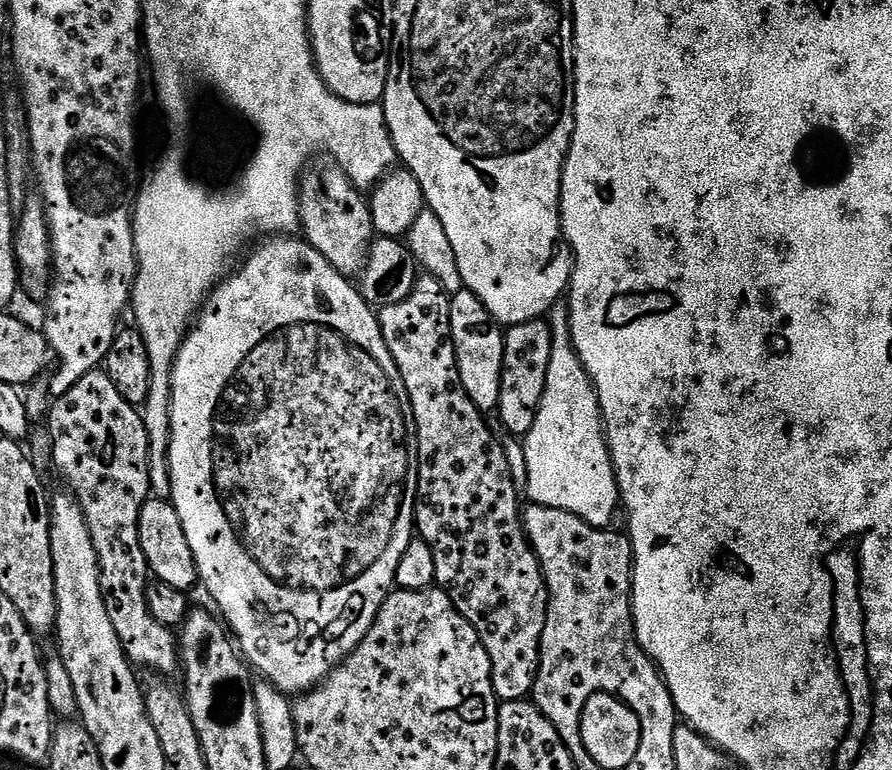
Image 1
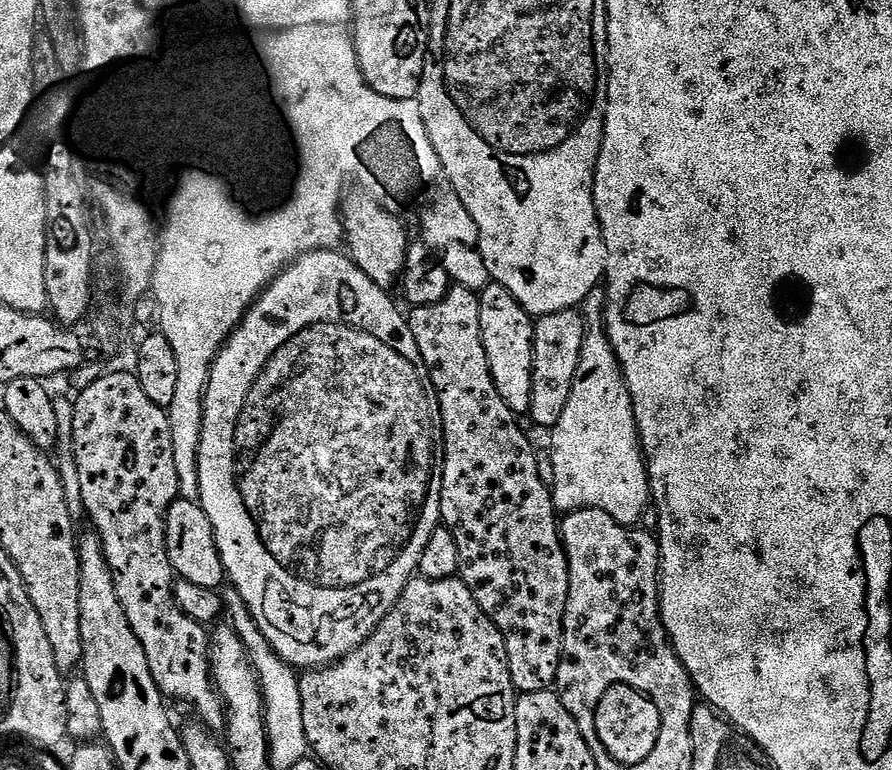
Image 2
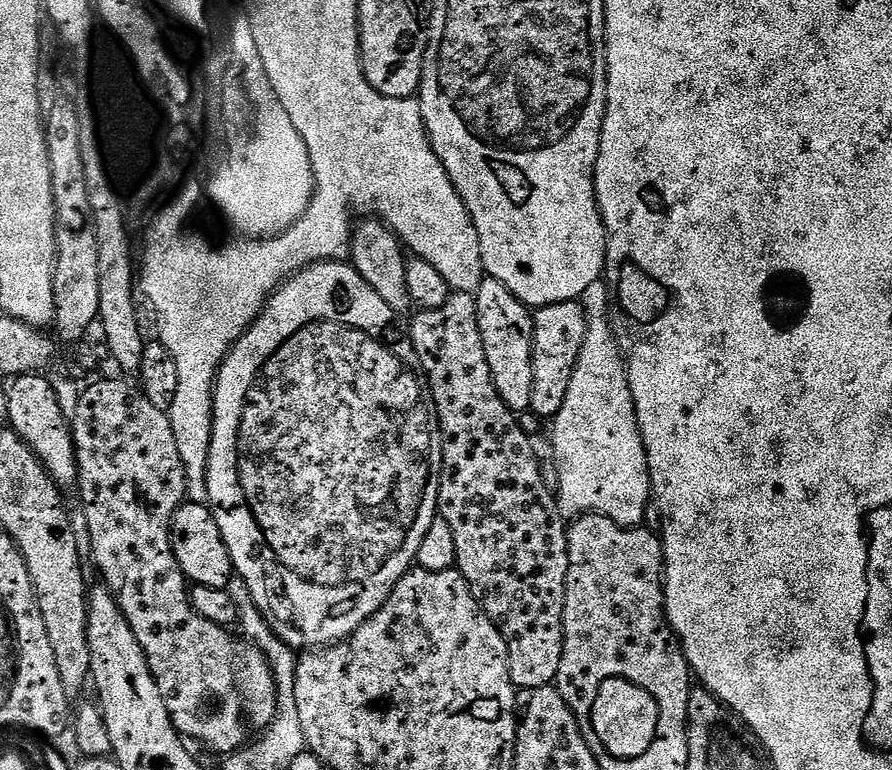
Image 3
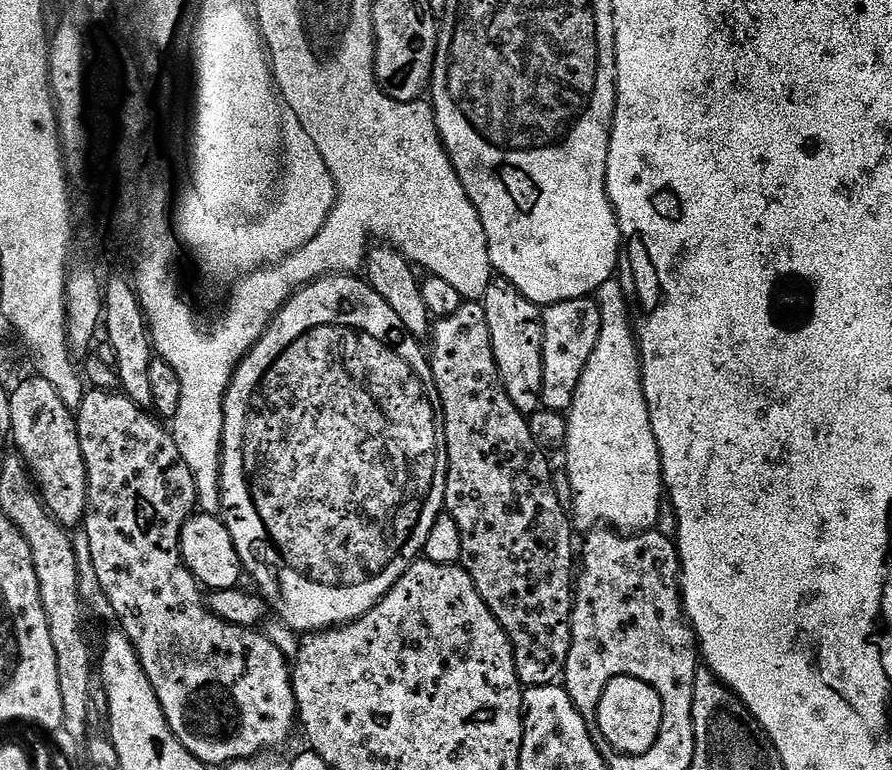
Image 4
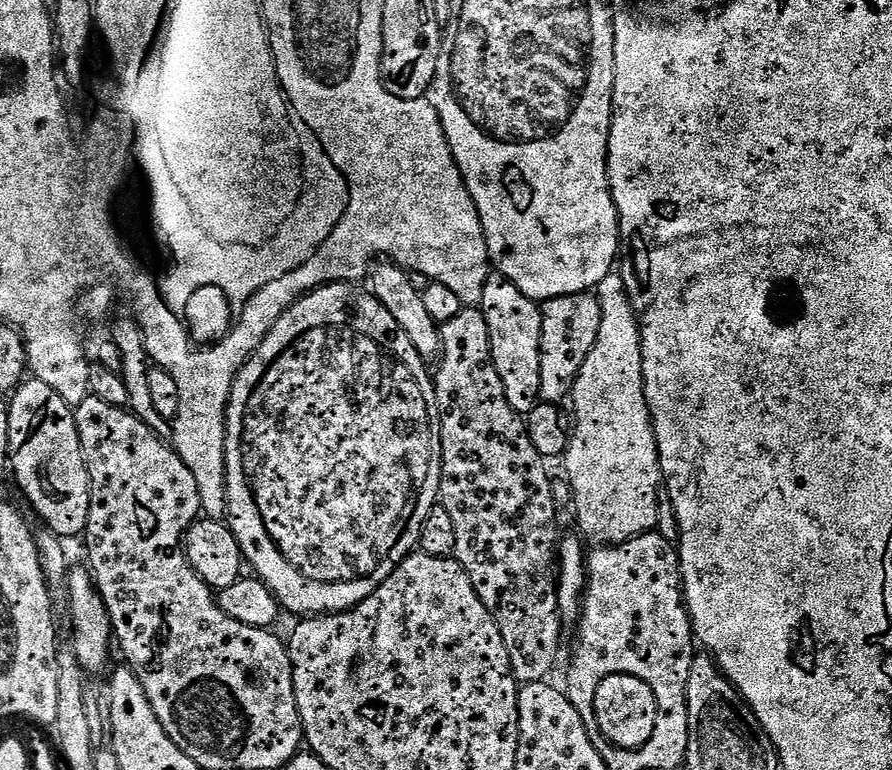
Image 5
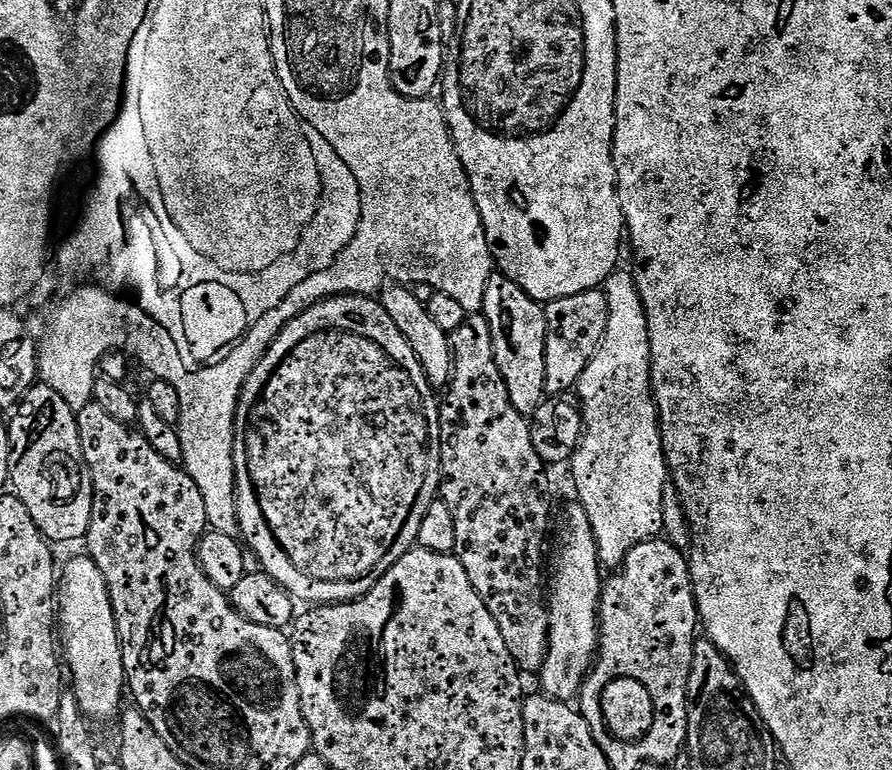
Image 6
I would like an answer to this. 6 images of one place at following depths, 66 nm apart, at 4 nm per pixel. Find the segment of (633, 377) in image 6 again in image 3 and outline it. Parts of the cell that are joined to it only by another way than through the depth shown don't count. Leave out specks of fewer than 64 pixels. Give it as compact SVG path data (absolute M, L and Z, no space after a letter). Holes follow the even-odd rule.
M599 280L596 281L594 286L590 286L586 293L586 311L588 313L588 330L587 330L587 338L584 341L583 349L580 351L580 356L578 358L578 362L576 363L575 369L572 371L572 381L570 382L570 386L567 388L566 392L566 402L562 406L562 410L558 413L554 419L551 421L552 424L552 448L556 451L556 460L560 463L560 492L558 491L558 511L561 517L564 518L579 518L585 514L595 514L598 516L605 516L606 518L610 518L615 524L619 524L621 528L627 528L629 530L635 529L637 526L643 525L644 515L648 512L648 504L650 508L650 501L653 499L652 495L652 475L648 473L648 455L646 454L646 450L644 449L644 439L640 437L640 428L636 425L636 409L632 407L632 391L628 388L628 376L627 376L627 367L625 361L623 360L622 354L619 350L619 347L616 345L614 336L612 340L612 334L610 332L610 326L608 324L608 320L606 318L606 314L608 312L608 300L610 304L610 290L608 290L605 286L605 281Z

